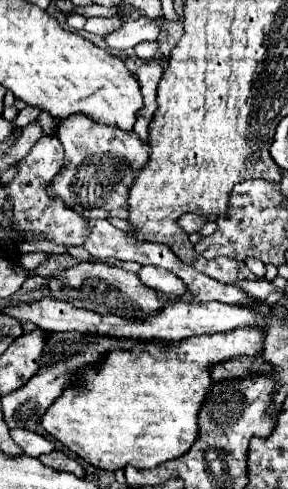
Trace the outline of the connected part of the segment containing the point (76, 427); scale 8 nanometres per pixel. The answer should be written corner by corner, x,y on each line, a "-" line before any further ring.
247,326
241,330
229,330
211,336
193,336
177,346
145,344
135,350
113,350
105,356
101,366
87,370
87,380
81,386
67,388
45,412
43,428
65,444
73,454
89,462
99,470
115,472
127,464
135,468
155,468
161,462
183,456
197,440
197,414
205,402
205,394
213,388
211,368
219,362
237,356
259,356
263,350
265,330

